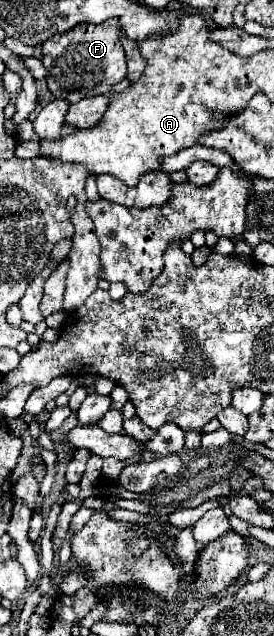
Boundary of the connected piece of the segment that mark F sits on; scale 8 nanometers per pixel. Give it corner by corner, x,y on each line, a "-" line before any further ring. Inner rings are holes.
117,19
101,25
79,25
65,35
53,35
43,49
43,65
47,69
47,87
55,97
65,97
69,103
77,103
85,97
105,95
111,87
125,79
125,51
121,45
121,23

